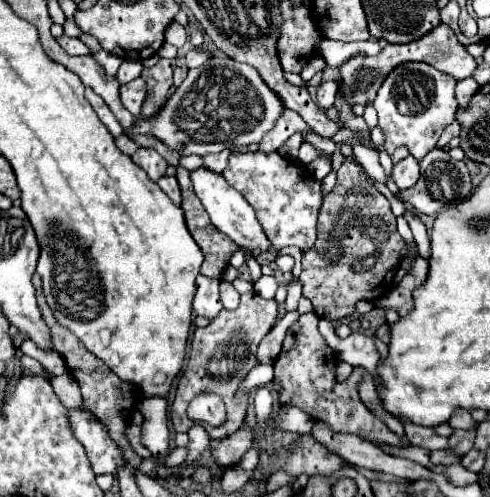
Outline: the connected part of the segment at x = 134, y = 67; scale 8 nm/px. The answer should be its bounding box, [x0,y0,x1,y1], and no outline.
[117,61,143,83]

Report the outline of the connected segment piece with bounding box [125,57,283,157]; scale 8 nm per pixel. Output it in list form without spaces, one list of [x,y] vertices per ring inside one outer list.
[[[211,57],[205,65],[197,69],[189,69],[185,81],[181,87],[173,93],[173,97],[167,101],[167,105],[157,113],[157,117],[145,121],[143,117],[137,119],[137,125],[131,129],[125,129],[127,135],[153,135],[167,143],[171,149],[175,149],[181,155],[207,155],[207,153],[219,153],[223,149],[229,149],[235,145],[249,145],[259,143],[261,137],[273,129],[277,117],[283,113],[283,103],[279,97],[263,83],[263,79],[257,75],[255,69],[251,69],[245,63],[237,63],[229,57]]]

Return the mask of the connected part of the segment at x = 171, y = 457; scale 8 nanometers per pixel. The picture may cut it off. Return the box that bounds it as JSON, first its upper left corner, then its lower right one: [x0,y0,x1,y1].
[164,447,187,467]

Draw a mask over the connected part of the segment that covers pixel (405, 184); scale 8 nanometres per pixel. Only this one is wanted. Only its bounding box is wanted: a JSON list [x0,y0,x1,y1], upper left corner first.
[393,155,419,189]

